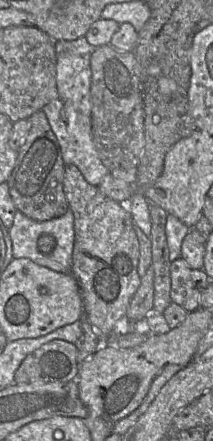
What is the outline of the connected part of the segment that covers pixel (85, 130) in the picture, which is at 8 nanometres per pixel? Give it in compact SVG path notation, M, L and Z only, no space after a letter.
M83 36L73 41L56 41L55 50L58 96L45 105L42 111L59 142L64 164L76 166L89 184L99 186L110 171L102 163L92 135L90 59L96 47L90 45Z

